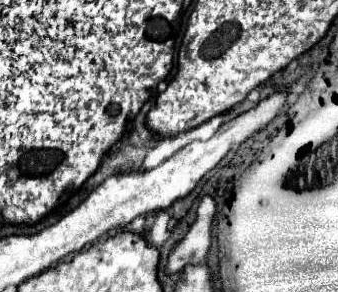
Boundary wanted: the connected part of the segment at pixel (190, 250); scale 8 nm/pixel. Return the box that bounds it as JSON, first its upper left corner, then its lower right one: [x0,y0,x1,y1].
[165,196,215,274]

